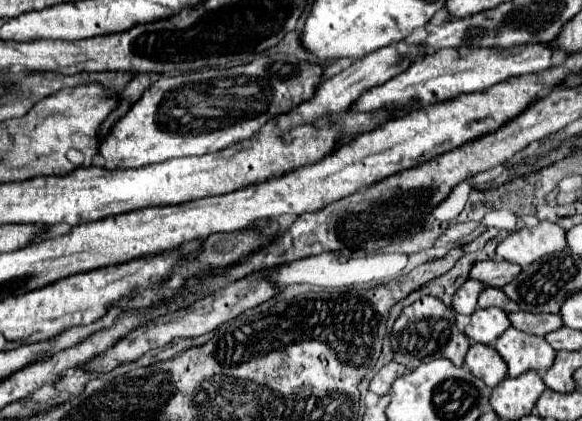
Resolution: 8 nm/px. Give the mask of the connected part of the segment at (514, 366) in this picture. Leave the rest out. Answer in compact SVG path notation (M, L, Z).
M515 328L505 330L505 334L495 340L493 348L505 360L507 376L511 378L527 370L541 374L553 364L555 358L555 350L545 342L545 338L519 332Z

